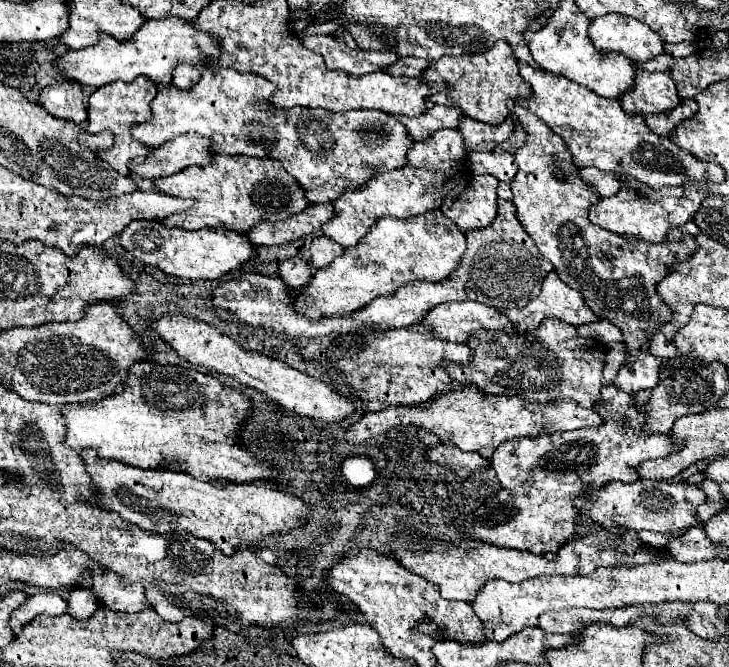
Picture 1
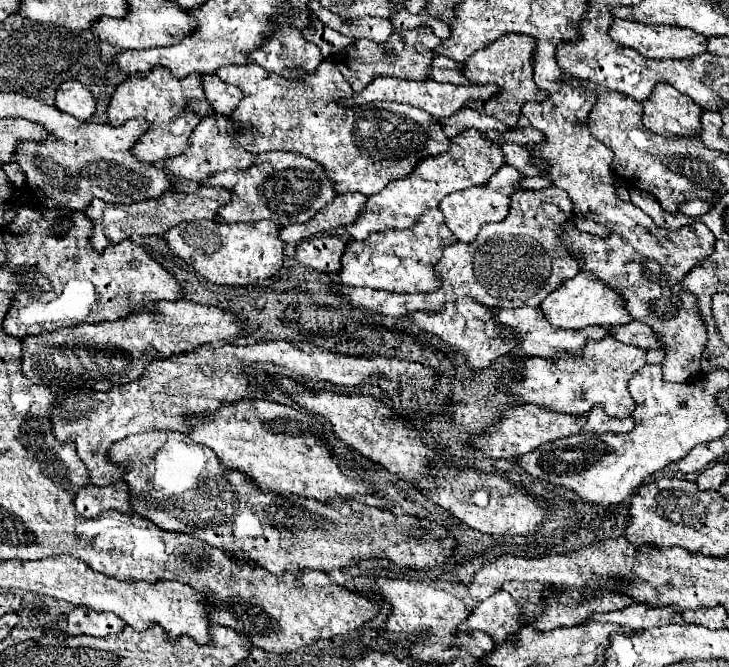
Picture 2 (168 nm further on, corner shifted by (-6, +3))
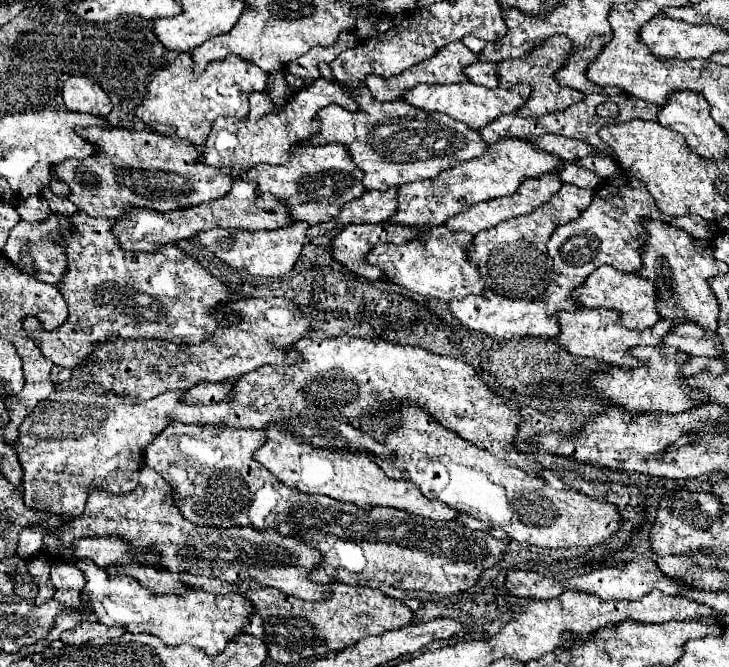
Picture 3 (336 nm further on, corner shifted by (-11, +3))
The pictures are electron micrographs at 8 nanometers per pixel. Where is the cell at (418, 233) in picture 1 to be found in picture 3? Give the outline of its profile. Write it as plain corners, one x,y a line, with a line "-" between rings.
439,225
403,245
377,245
371,249
371,253
367,253
365,261
377,265
385,273
387,281
407,291
441,301
453,301
467,295
479,295
485,289
485,281
479,275
479,269
473,267
465,255
465,245
471,241
471,233
449,231
445,225

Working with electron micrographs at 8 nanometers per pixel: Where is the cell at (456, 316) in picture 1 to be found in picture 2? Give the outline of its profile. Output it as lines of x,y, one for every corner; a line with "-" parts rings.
518,307
518,309
494,309
496,319
500,321
500,325
504,329
512,329
514,333
518,333
518,345
524,349
524,353
528,355
538,355
538,357
560,357
562,353
580,357
582,349
586,345
586,341
600,341
604,339
608,333
606,327
590,327
590,329
562,329
552,325
542,309
538,307

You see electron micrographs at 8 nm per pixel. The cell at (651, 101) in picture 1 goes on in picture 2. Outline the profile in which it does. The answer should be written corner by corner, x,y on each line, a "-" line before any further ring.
658,83
642,105
642,123
666,139
696,137
702,131
702,107
672,85

